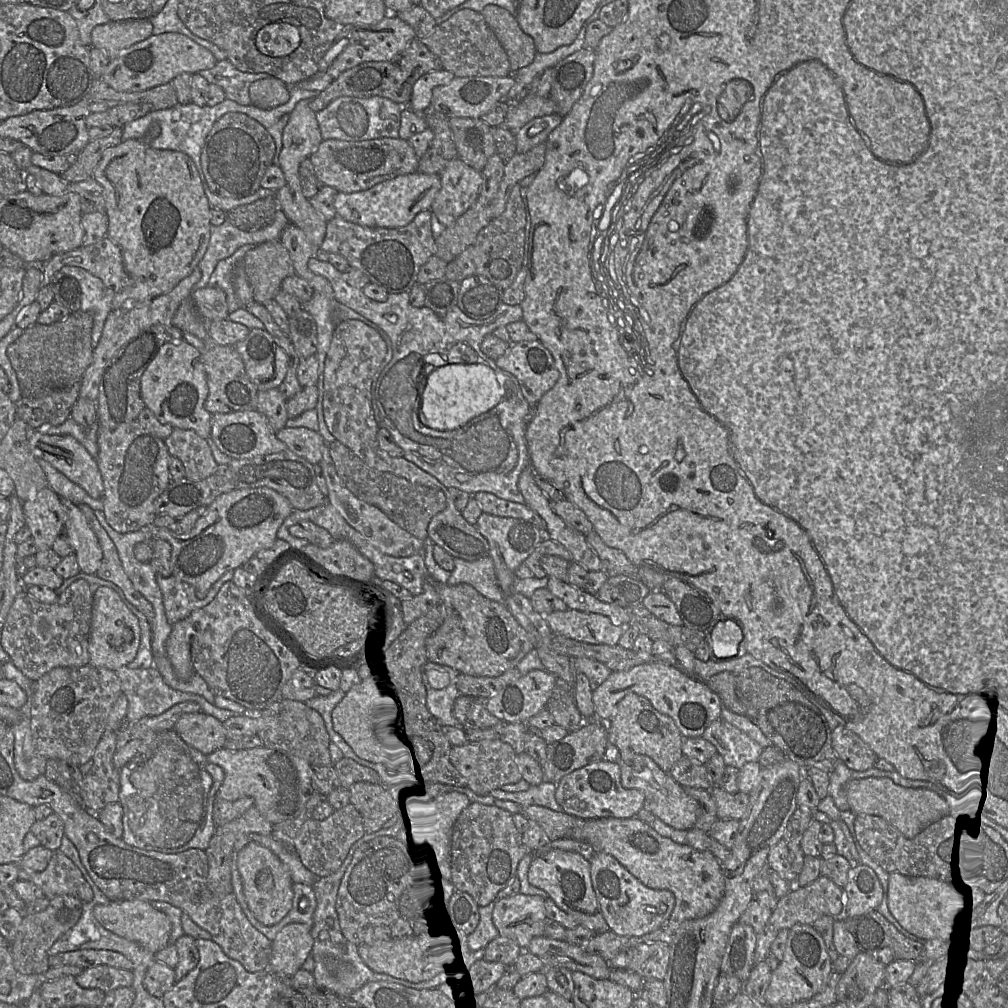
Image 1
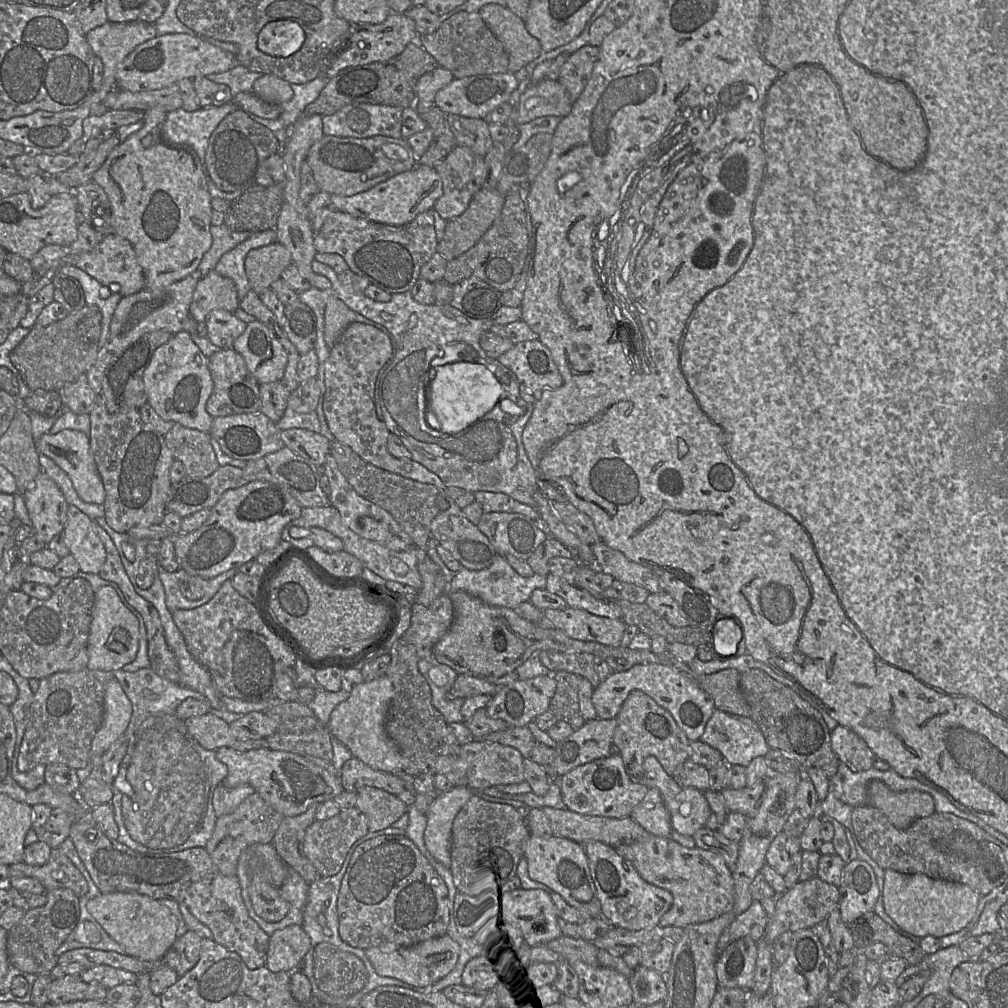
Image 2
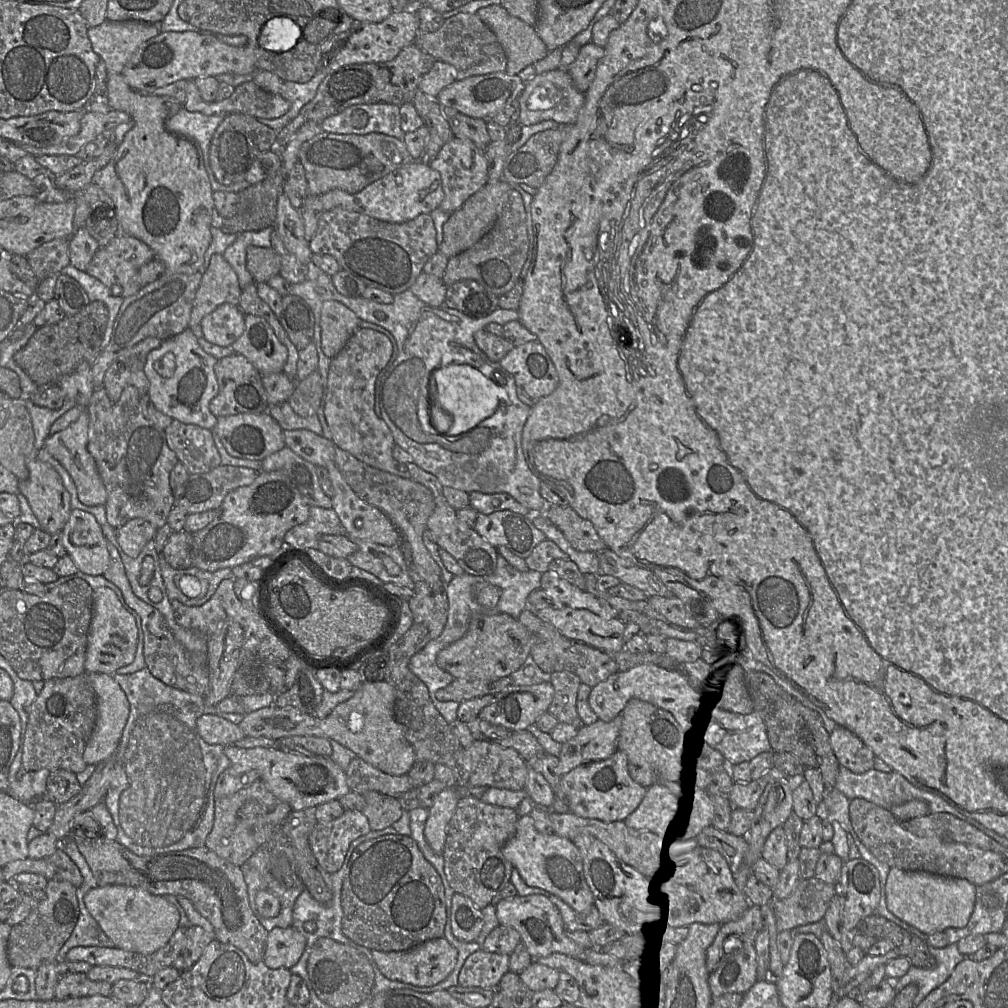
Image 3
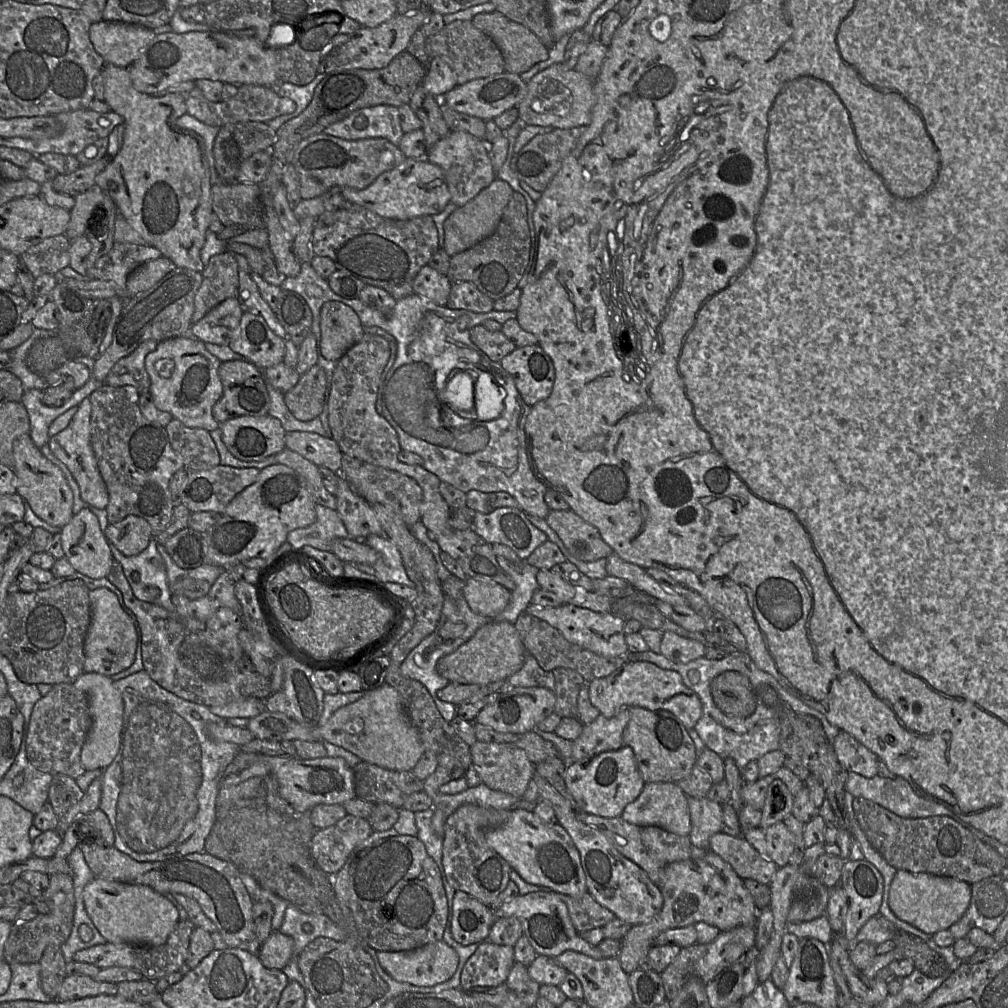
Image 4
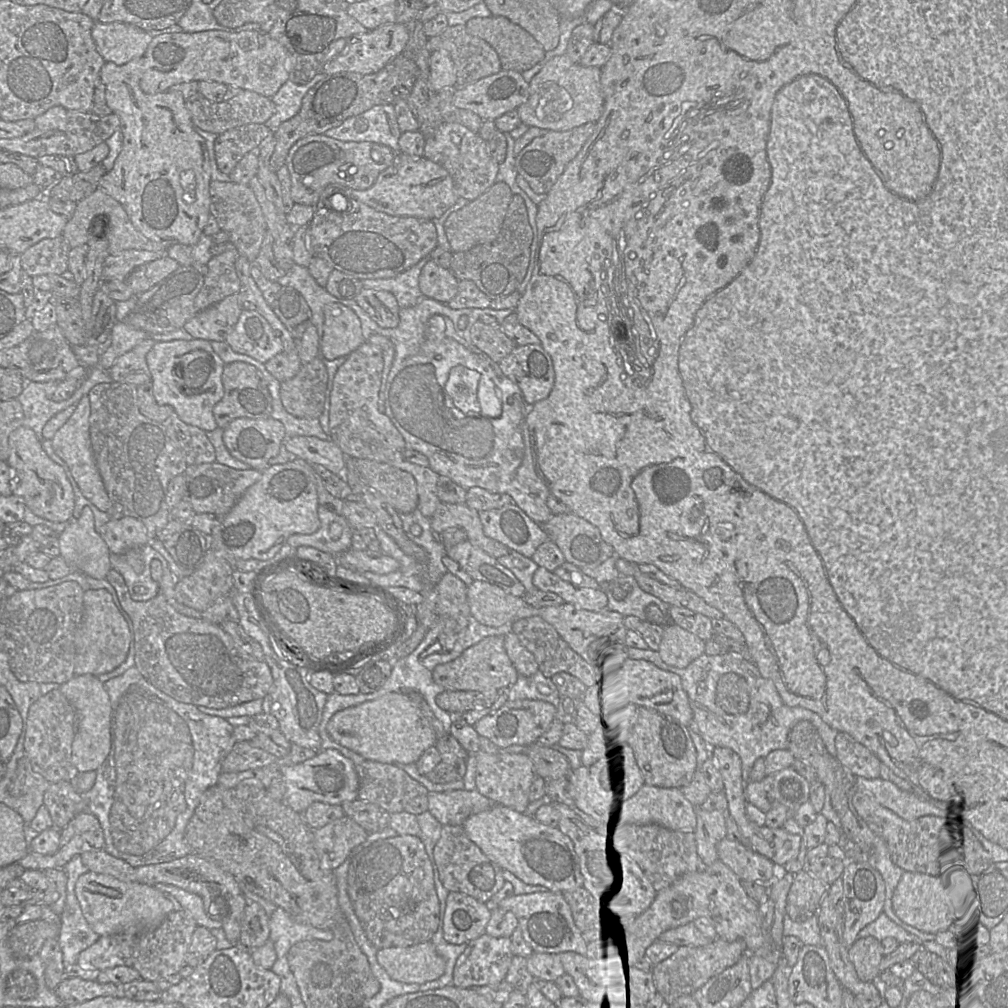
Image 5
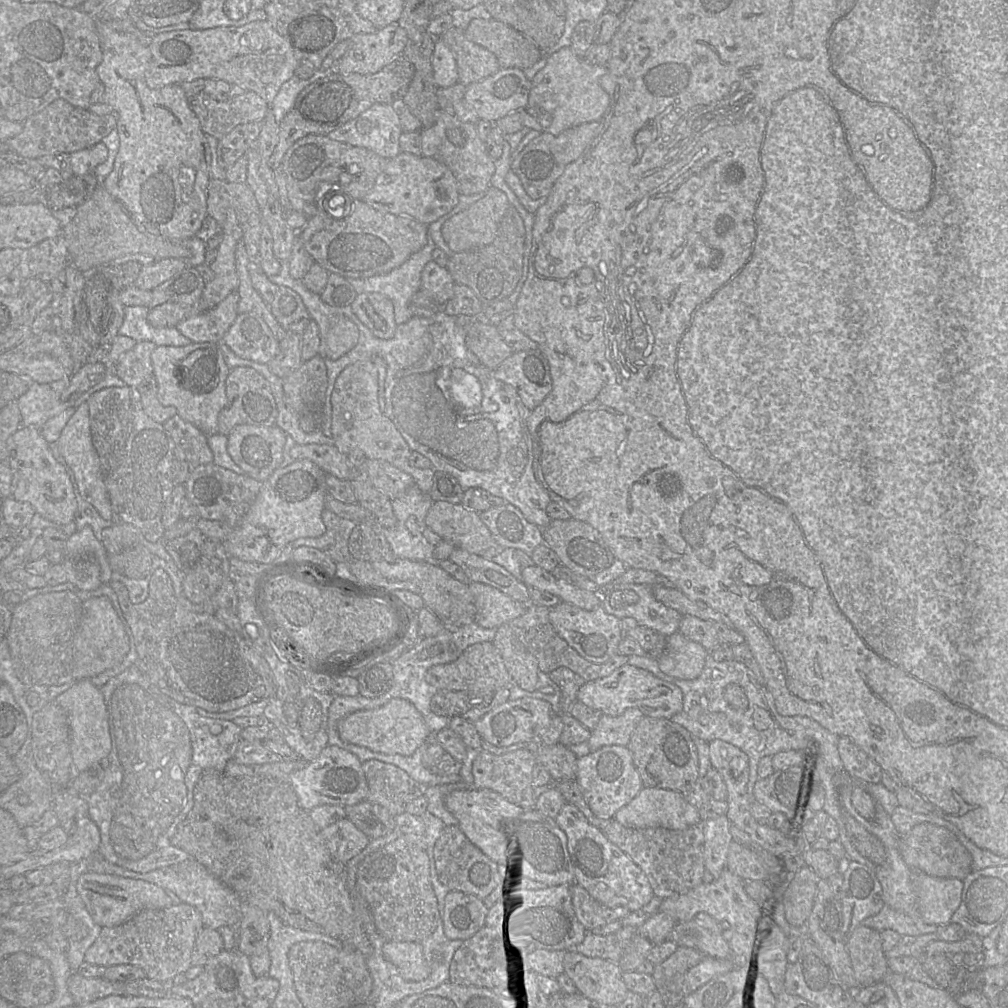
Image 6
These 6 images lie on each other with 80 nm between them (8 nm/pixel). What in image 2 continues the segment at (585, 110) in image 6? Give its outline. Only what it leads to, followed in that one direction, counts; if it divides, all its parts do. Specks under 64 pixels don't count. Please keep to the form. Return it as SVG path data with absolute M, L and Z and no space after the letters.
M543 79L529 85L520 97L517 124L545 116L565 117L573 101L558 80Z

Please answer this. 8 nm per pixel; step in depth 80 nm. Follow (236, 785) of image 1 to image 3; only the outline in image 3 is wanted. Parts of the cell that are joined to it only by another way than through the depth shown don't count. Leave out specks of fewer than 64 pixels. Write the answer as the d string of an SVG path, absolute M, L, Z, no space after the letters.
M225 745L224 753L230 760L228 772L241 775L251 770L258 770L260 779L267 789L278 799L288 803L292 811L300 811L320 804L338 800L350 789L346 774L330 757L304 756L282 749L273 748L238 748L235 745Z

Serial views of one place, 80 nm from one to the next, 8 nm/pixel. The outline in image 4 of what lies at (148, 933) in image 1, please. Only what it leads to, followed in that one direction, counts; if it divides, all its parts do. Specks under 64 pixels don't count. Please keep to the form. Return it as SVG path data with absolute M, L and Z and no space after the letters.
M94 878L83 890L86 912L101 935L110 943L159 946L177 925L179 912L161 893L149 886Z

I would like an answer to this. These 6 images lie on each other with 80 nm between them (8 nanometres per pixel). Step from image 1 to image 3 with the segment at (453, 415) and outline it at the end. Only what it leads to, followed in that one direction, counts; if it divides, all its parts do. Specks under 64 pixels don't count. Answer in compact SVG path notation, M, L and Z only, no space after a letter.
M449 364L434 372L435 403L430 400L430 415L439 433L456 436L492 416L506 394L505 386L497 385L479 369L466 364Z

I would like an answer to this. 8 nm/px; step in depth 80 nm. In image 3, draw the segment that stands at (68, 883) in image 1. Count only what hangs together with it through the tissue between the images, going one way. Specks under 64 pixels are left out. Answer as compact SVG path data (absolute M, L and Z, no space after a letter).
M61 847L54 854L41 859L26 858L7 863L2 867L4 881L13 882L20 873L42 875L48 881L67 881L78 888L83 883L82 874L77 865L68 857Z

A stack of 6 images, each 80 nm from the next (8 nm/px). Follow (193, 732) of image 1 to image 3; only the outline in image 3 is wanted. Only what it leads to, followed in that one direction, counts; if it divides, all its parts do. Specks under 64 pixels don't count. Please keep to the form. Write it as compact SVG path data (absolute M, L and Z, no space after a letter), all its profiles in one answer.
M210 713L198 717L196 729L202 739L210 745L233 745L245 737L238 725Z

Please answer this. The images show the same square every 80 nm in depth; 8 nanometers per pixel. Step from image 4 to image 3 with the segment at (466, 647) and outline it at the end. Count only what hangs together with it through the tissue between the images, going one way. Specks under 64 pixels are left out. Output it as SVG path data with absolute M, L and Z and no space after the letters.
M508 614L472 615L465 635L441 650L436 663L455 679L497 680L517 671L530 655L532 635L518 619Z

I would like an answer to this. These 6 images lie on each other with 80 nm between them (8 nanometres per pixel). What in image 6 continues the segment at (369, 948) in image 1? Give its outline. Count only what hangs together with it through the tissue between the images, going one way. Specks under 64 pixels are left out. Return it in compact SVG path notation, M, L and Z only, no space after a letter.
M385 942L382 946L383 957L392 963L400 976L406 981L423 981L431 973L421 943Z

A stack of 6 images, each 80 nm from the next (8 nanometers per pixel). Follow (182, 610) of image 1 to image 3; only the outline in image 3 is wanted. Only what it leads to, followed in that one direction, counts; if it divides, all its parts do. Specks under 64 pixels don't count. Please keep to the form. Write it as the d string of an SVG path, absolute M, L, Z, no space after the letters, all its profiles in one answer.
M162 552L159 553L159 564L169 600L177 600L186 606L203 605L213 596L222 580L233 577L230 568L215 572L196 567L176 570L165 560Z

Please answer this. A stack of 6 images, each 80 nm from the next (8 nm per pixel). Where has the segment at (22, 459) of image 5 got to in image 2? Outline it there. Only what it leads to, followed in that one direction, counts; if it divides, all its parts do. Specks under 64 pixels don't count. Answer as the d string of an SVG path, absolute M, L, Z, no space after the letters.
M43 471L23 493L34 534L47 545L57 534L62 534L67 522L68 503L57 484Z

